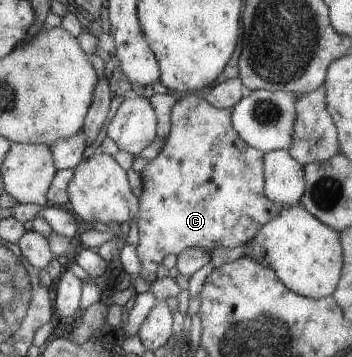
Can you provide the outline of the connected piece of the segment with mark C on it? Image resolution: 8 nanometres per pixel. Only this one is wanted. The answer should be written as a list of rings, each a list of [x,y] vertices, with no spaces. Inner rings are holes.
[[[191,94],[177,101],[177,104],[171,109],[170,119],[170,131],[164,138],[165,144],[163,144],[161,152],[155,158],[151,158],[147,167],[140,172],[143,178],[144,192],[140,197],[140,217],[137,220],[140,241],[136,247],[140,263],[143,266],[143,271],[139,275],[150,283],[158,278],[156,272],[159,263],[163,262],[167,254],[178,255],[182,250],[188,248],[202,248],[211,253],[216,252],[219,248],[233,248],[240,244],[245,246],[259,234],[262,226],[265,226],[267,221],[278,217],[279,213],[285,208],[282,204],[273,202],[267,198],[265,193],[265,153],[256,147],[252,147],[238,135],[238,131],[234,129],[231,109],[215,108],[206,99]]]

